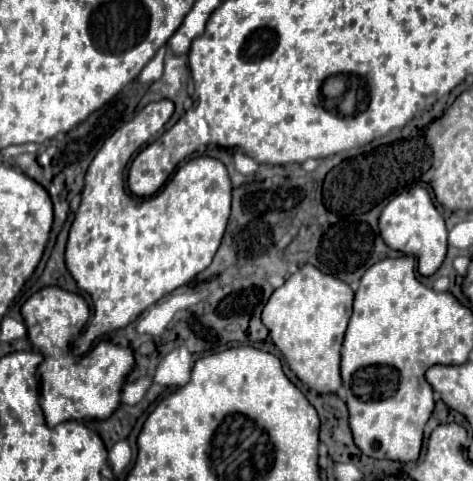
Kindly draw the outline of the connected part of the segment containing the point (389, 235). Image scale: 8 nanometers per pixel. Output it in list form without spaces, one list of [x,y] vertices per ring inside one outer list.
[[[419,183],[406,187],[392,197],[380,214],[380,236],[384,242],[402,254],[414,256],[418,260],[420,276],[432,276],[447,253],[449,228],[444,224],[442,214],[432,204],[430,194]]]

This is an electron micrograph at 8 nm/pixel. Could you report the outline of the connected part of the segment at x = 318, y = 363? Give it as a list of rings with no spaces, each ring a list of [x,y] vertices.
[[[304,264],[274,290],[262,310],[262,324],[270,330],[272,342],[284,354],[290,370],[320,394],[334,394],[342,384],[340,346],[352,314],[352,298],[354,292],[346,282]]]

